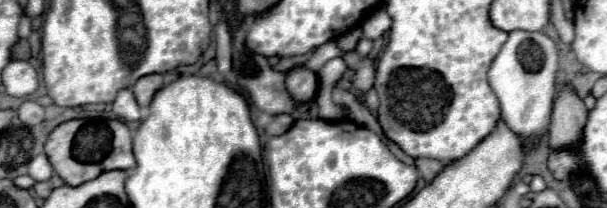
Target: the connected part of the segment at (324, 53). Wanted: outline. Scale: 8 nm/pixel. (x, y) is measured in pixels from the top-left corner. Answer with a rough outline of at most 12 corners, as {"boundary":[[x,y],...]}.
{"boundary":[[327,41],[315,49],[307,67],[317,71],[339,55],[337,43]]}

